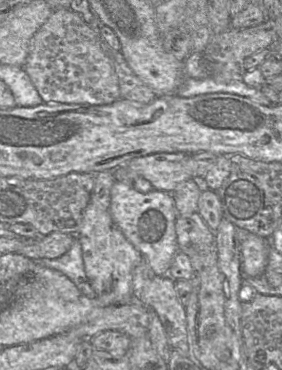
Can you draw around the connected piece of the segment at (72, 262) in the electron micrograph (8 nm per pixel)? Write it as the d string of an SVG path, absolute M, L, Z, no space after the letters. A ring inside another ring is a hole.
M75 236L65 254L56 259L40 258L36 262L67 276L84 295L90 298L96 297L85 273L81 244Z

